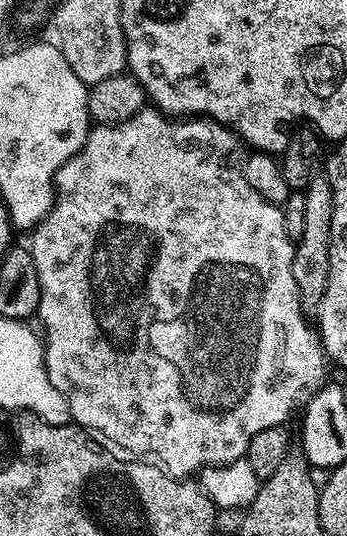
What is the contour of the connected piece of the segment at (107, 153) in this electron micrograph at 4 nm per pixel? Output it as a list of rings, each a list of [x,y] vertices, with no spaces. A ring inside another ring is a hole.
[[[155,108],[139,110],[133,118],[117,126],[97,125],[95,128],[89,129],[88,138],[84,141],[84,146],[81,150],[56,173],[52,208],[30,234],[30,237],[32,237],[30,249],[32,251],[32,259],[34,260],[34,268],[38,272],[38,284],[40,285],[38,319],[40,318],[41,324],[44,325],[44,330],[42,329],[44,366],[48,370],[50,384],[54,384],[54,388],[58,388],[58,392],[62,392],[62,396],[68,402],[68,413],[71,421],[75,425],[83,426],[85,430],[93,435],[101,434],[102,437],[109,438],[113,442],[113,444],[111,443],[113,447],[121,446],[122,449],[129,450],[132,453],[129,455],[151,456],[173,478],[181,480],[195,475],[203,470],[205,466],[225,466],[227,462],[236,462],[239,458],[245,457],[250,448],[250,440],[254,440],[254,436],[258,436],[258,432],[262,432],[262,428],[274,428],[275,426],[285,425],[289,421],[287,418],[291,416],[292,409],[296,406],[296,401],[299,398],[301,400],[307,399],[310,392],[315,391],[325,381],[324,362],[326,363],[326,355],[324,348],[317,331],[313,327],[311,330],[308,327],[307,320],[304,319],[306,311],[300,305],[298,288],[294,284],[294,272],[292,271],[294,243],[286,236],[284,211],[281,207],[267,202],[262,196],[258,196],[258,192],[254,192],[254,188],[250,188],[250,184],[246,184],[244,171],[237,165],[242,158],[242,154],[239,154],[240,146],[242,147],[241,139],[233,131],[229,130],[227,126],[223,126],[221,122],[216,122],[212,118],[205,118],[203,116],[188,116],[183,120],[177,120],[175,117],[169,116]]]

